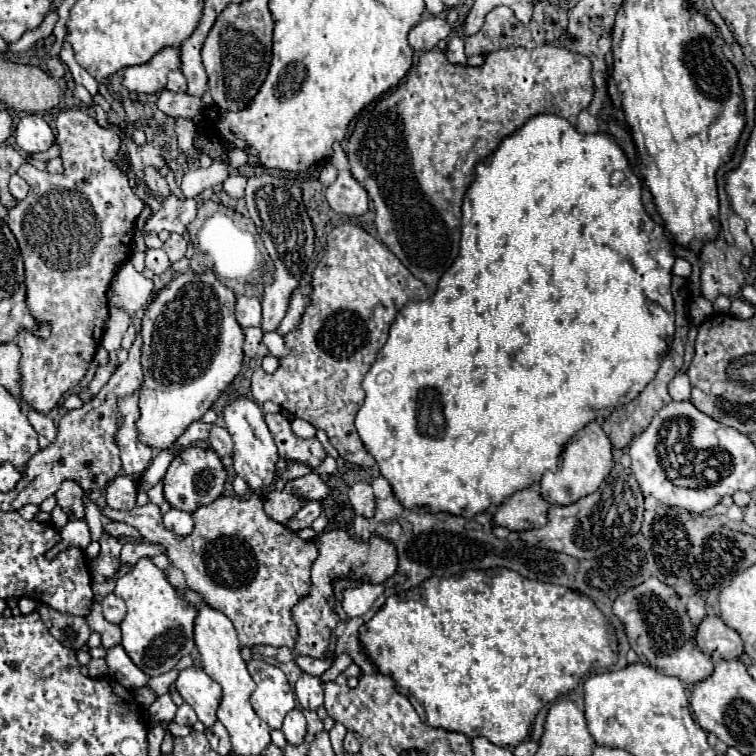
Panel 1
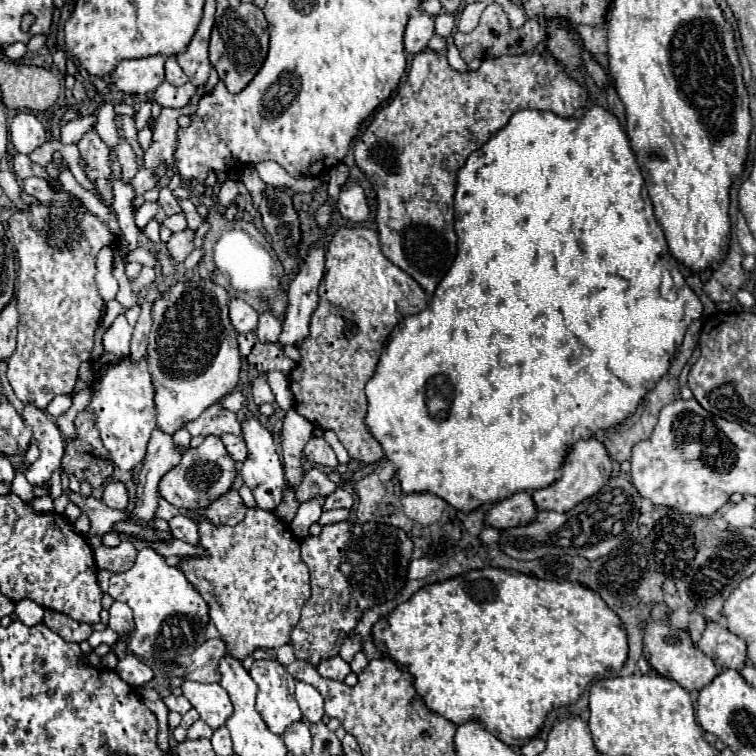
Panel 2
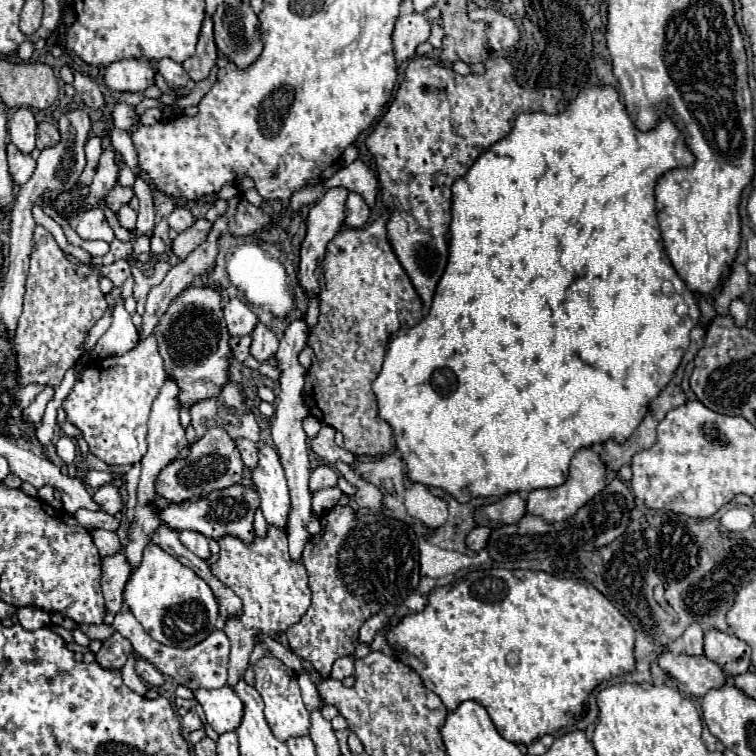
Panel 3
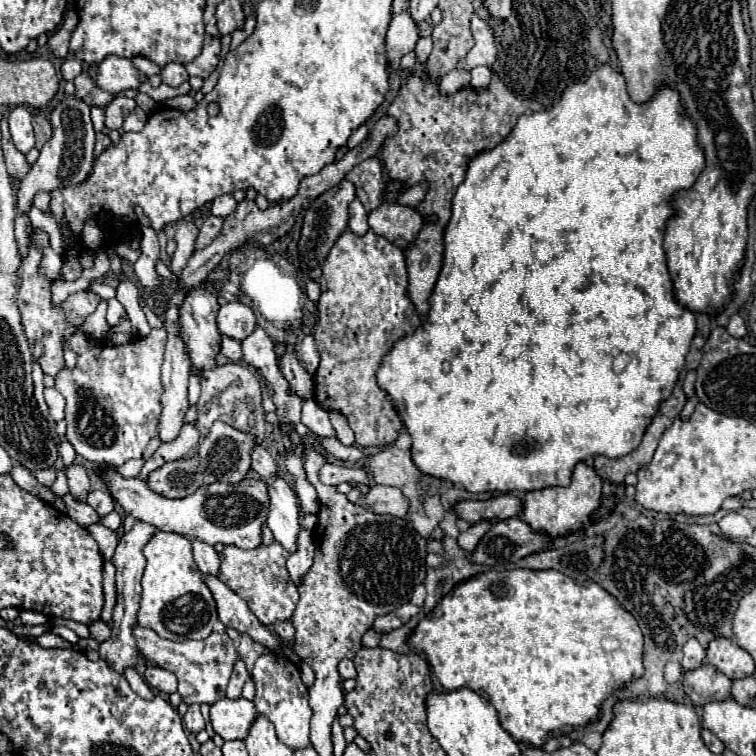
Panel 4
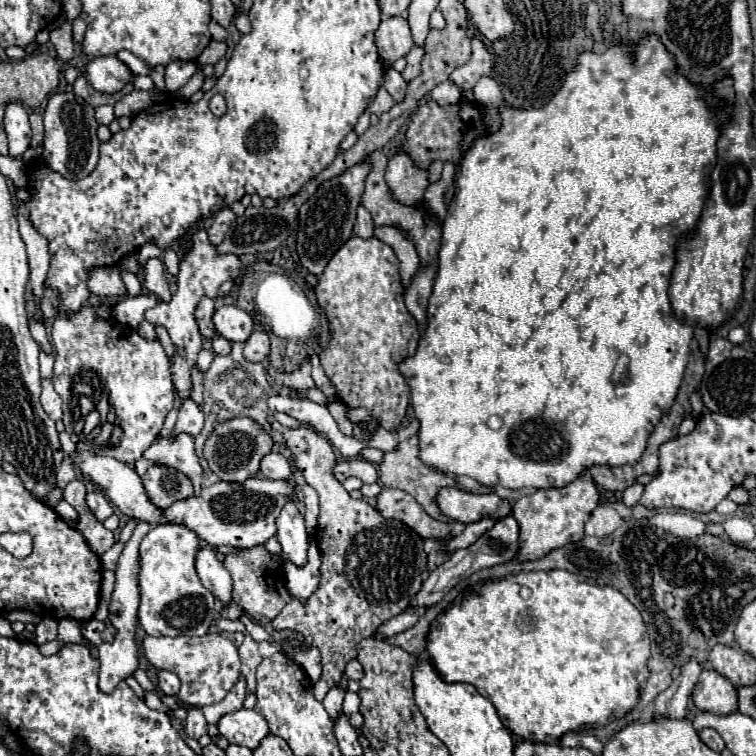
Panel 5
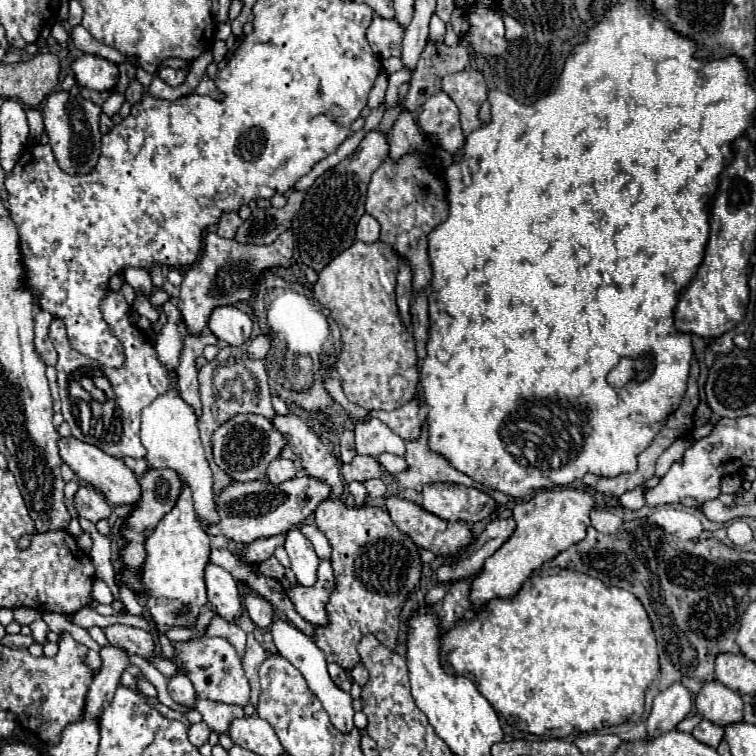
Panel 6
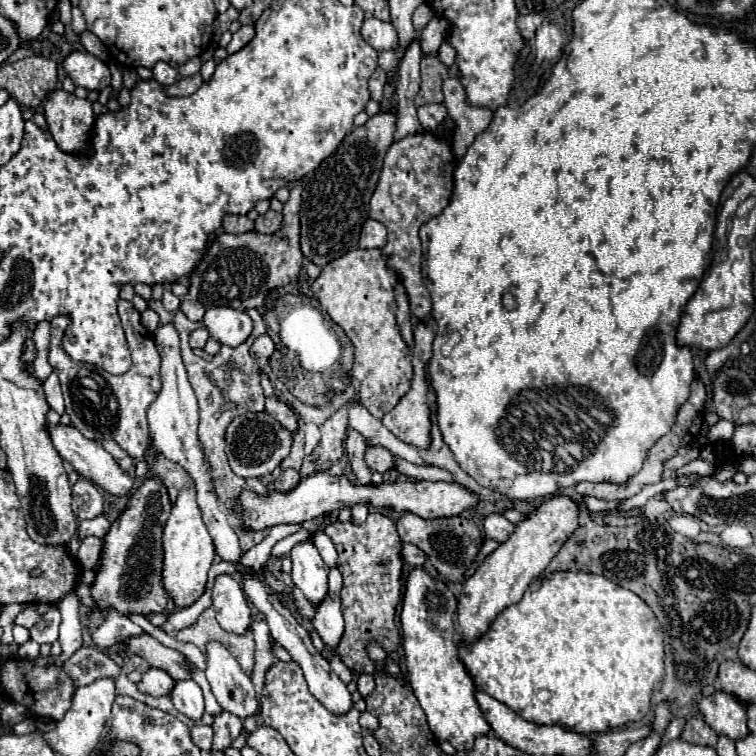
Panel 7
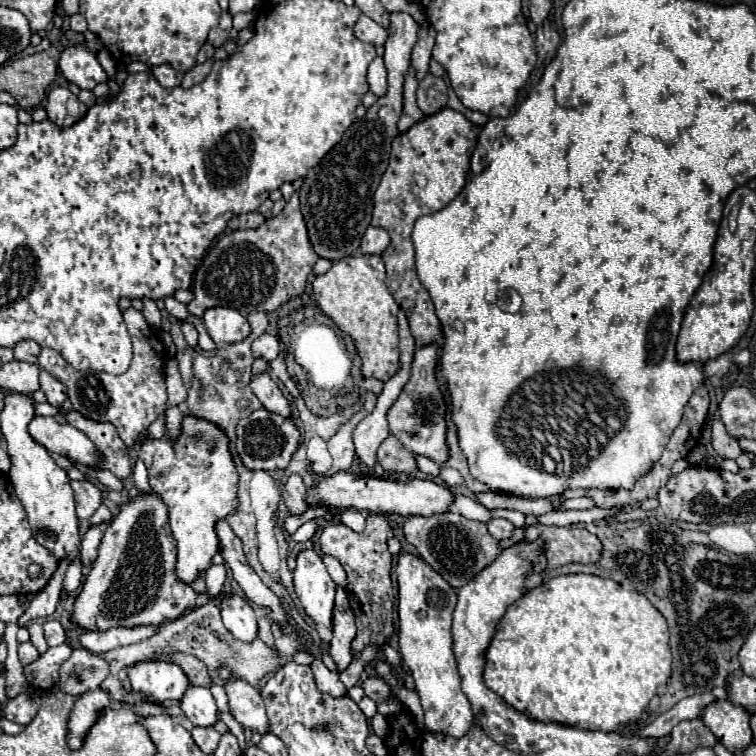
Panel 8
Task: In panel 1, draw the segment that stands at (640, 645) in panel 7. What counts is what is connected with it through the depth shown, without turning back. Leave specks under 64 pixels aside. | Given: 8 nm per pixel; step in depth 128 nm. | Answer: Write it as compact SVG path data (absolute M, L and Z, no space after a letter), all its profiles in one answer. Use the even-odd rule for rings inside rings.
M494 568L494 570L467 570L463 574L452 575L450 578L432 576L426 582L422 582L420 586L408 590L404 596L390 596L386 600L386 604L374 614L374 618L366 624L362 624L360 628L360 642L364 646L364 652L368 654L368 658L374 662L374 666L382 672L382 674L390 674L396 680L396 690L404 696L408 696L408 700L412 702L414 710L418 712L418 716L422 718L424 724L434 726L434 728L444 728L444 730L454 730L454 732L462 732L470 738L474 736L486 736L490 742L498 744L498 746L518 746L520 742L528 740L530 736L530 728L532 722L536 718L536 714L550 702L554 702L558 696L562 694L570 694L578 688L580 680L598 664L598 662L610 662L610 666L618 660L618 638L616 638L616 630L610 624L610 620L600 612L600 608L584 594L564 588L564 586L556 586L556 584L548 584L548 582L540 582L540 580L528 580L524 576L520 576L518 572L512 572L508 568Z

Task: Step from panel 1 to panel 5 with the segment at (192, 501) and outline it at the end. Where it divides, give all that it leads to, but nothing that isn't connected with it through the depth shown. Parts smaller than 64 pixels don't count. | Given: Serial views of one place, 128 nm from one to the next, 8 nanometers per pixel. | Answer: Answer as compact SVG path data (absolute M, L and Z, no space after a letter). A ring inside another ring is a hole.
M238 416L216 426L204 445L203 455L220 480L244 482L246 478L256 476L256 472L260 470L260 460L272 452L272 444L272 436L256 420L248 416ZM150 466L142 476L142 482L150 502L160 510L170 508L178 500L186 500L194 492L190 478L166 466Z

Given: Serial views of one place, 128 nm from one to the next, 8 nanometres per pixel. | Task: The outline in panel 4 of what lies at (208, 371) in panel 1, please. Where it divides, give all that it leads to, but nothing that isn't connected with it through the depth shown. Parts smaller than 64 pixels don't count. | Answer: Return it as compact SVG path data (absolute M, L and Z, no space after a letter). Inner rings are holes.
M192 288L180 310L180 334L190 346L190 358L194 362L192 372L202 372L206 366L216 366L216 354L220 352L220 330L216 324L218 302L202 288Z

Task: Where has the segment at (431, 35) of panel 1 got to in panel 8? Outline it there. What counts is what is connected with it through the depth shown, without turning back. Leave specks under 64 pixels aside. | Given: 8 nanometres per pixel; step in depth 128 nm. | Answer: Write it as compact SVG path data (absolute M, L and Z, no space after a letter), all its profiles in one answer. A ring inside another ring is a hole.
M360 16L358 22L354 24L354 36L362 42L370 42L370 44L384 44L388 38L388 30L384 30L382 26L378 26L372 18L368 16Z

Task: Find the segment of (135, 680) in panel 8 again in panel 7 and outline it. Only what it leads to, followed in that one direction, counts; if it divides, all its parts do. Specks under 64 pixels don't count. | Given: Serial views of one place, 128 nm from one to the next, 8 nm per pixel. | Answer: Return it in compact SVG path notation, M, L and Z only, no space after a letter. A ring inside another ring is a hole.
M148 668L136 686L140 692L150 694L150 696L168 696L172 692L174 684L176 682L172 680L172 676L168 672L160 670L160 668Z

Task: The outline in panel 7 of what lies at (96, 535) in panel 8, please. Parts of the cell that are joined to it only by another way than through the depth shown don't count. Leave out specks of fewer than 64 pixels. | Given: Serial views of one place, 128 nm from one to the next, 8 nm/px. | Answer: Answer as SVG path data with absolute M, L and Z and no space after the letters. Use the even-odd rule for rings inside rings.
M96 536L84 538L84 542L80 544L80 550L78 550L78 564L82 566L82 570L94 570L94 566L98 564L98 558L100 558L100 550L102 550L100 538L96 538Z

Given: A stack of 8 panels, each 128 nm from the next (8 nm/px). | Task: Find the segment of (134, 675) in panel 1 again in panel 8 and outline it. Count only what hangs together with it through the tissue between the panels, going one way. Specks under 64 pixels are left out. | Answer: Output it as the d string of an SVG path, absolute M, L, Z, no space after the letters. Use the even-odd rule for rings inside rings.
M190 686L182 696L182 712L194 726L214 726L218 722L218 708L212 692L202 686Z

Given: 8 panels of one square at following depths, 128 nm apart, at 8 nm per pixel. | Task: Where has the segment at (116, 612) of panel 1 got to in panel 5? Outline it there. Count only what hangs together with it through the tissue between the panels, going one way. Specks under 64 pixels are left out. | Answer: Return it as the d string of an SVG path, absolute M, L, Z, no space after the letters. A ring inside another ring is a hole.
M204 634L204 636L176 636L176 638L144 638L144 652L150 664L162 670L170 670L178 674L182 680L182 688L178 692L178 698L196 704L206 706L220 702L240 680L240 658L236 646L224 638L222 634Z

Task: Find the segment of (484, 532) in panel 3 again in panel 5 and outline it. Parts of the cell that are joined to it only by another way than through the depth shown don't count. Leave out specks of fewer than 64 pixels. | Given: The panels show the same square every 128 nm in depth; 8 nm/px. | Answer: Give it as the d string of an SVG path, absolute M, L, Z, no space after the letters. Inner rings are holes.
M490 517L482 518L480 522L474 522L474 524L468 524L460 536L450 538L450 540L446 542L446 546L444 546L446 552L452 554L452 552L458 550L458 548L466 548L466 546L474 544L474 542L476 542L486 530L490 530L494 524L496 524L496 520Z

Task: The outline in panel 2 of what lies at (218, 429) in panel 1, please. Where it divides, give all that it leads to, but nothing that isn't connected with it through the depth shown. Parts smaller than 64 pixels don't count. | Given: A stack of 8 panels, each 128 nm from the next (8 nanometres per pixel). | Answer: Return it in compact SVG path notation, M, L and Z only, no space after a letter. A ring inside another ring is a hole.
M224 434L222 440L224 440L224 446L226 446L226 450L230 452L230 456L232 456L236 462L242 464L242 462L246 460L246 454L248 454L246 442L244 442L240 436L234 436L234 434Z

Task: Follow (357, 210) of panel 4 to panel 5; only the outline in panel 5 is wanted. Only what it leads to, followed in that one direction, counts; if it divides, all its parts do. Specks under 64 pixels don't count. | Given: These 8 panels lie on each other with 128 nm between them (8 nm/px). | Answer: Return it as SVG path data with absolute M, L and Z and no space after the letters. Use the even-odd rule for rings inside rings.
M358 206L358 218L356 218L356 224L354 224L354 234L358 238L364 238L364 240L374 236L374 220L364 206Z

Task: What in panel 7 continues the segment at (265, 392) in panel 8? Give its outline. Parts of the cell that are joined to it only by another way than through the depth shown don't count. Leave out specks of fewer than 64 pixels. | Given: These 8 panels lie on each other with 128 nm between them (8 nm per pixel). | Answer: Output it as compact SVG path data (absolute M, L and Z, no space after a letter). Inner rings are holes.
M266 396L266 412L276 418L282 426L286 426L290 432L294 432L298 428L298 420L296 420L296 414L294 410L284 404L278 396Z

